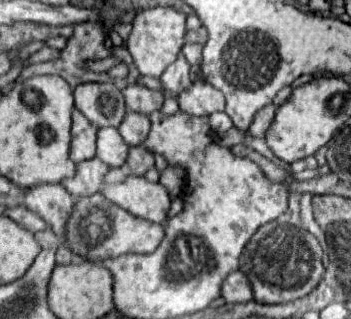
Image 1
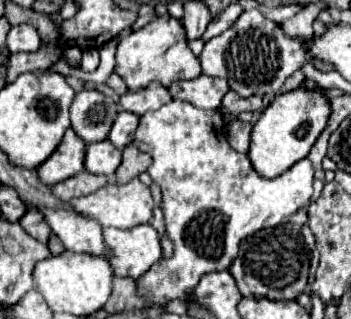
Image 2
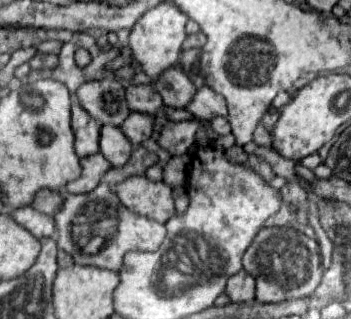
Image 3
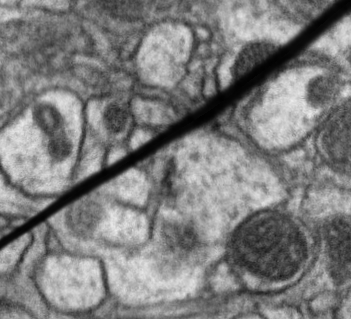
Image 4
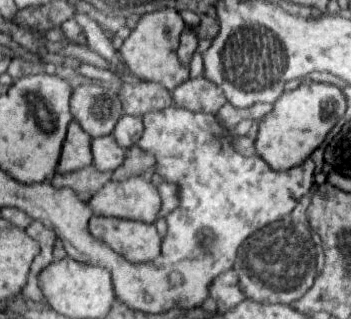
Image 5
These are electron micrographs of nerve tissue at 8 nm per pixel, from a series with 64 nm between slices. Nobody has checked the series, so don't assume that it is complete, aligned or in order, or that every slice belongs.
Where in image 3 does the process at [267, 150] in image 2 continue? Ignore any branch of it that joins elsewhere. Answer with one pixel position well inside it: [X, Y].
[309, 121]

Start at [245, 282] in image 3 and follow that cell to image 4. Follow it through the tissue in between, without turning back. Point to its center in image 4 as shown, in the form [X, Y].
[223, 281]

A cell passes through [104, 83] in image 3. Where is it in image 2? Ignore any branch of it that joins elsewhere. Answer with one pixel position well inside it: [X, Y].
[93, 113]

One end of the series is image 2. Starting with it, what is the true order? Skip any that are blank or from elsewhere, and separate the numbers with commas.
2, 5, 4, 1, 3

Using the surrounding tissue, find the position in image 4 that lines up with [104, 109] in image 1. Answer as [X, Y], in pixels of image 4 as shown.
[114, 122]

